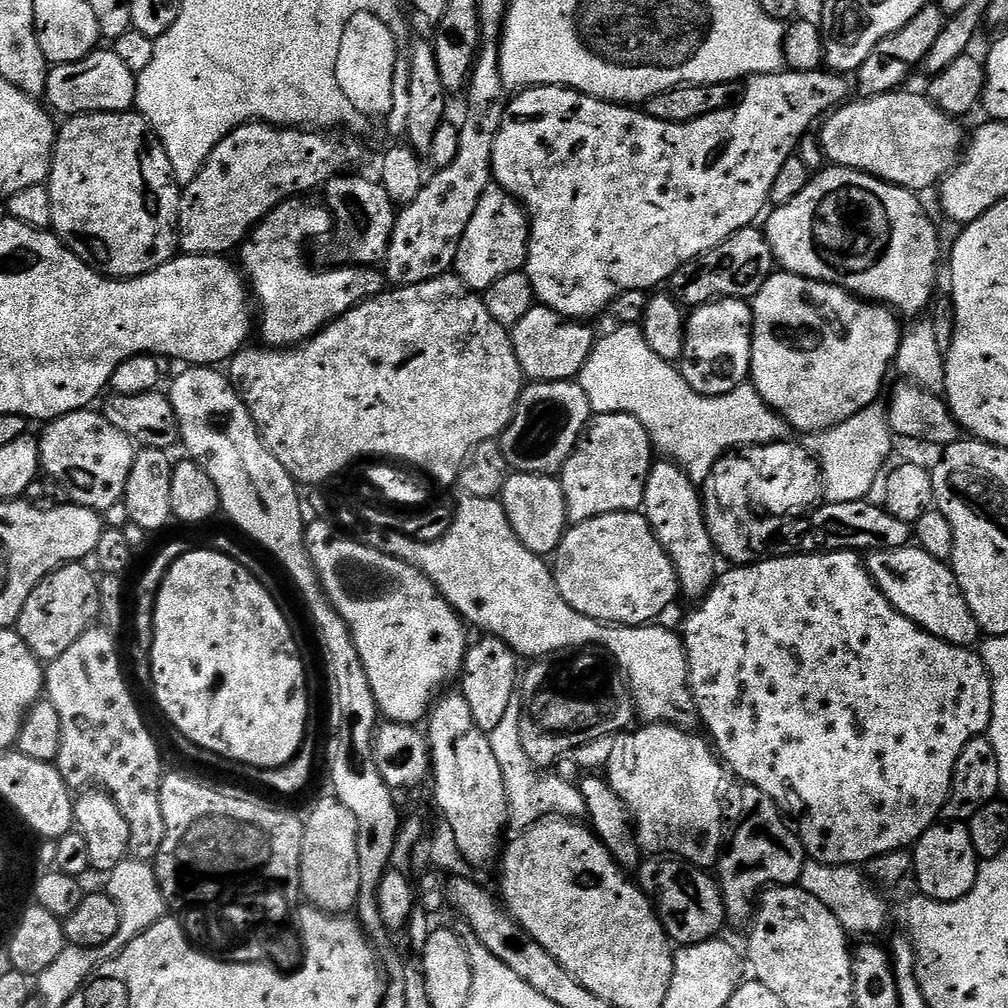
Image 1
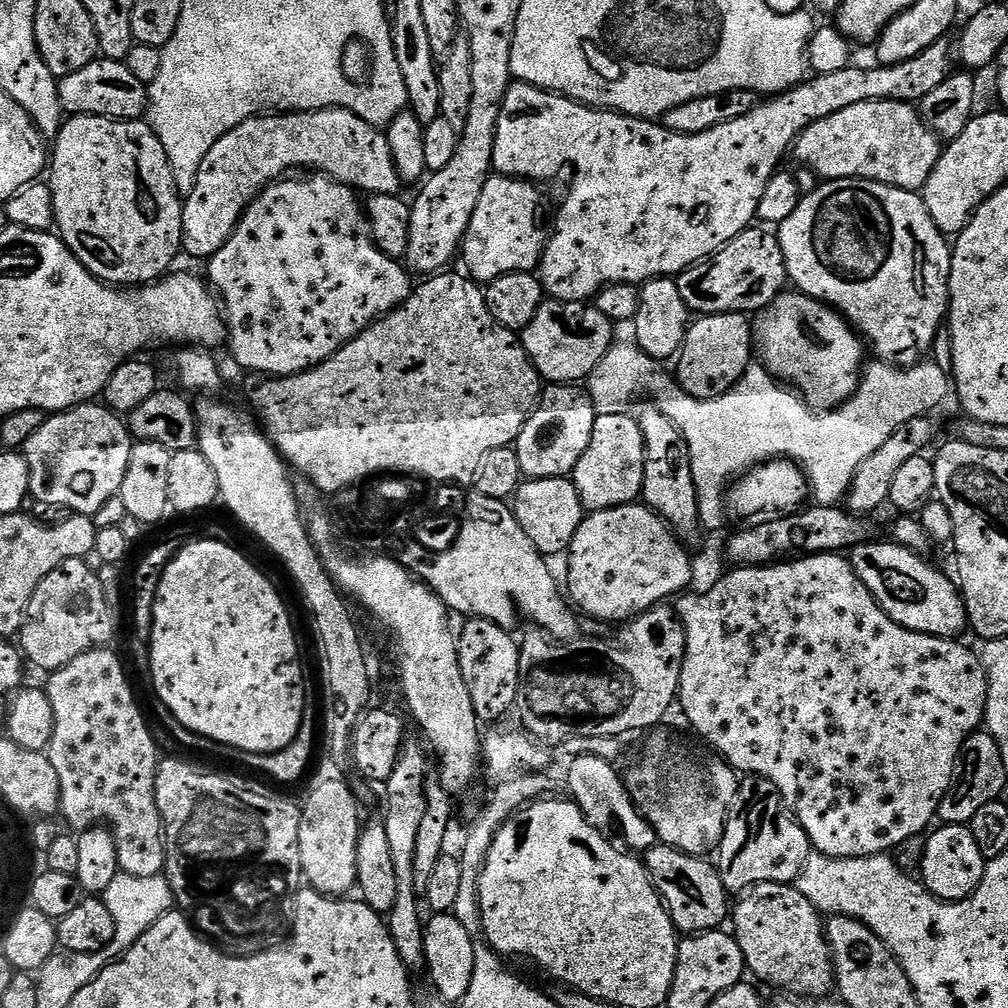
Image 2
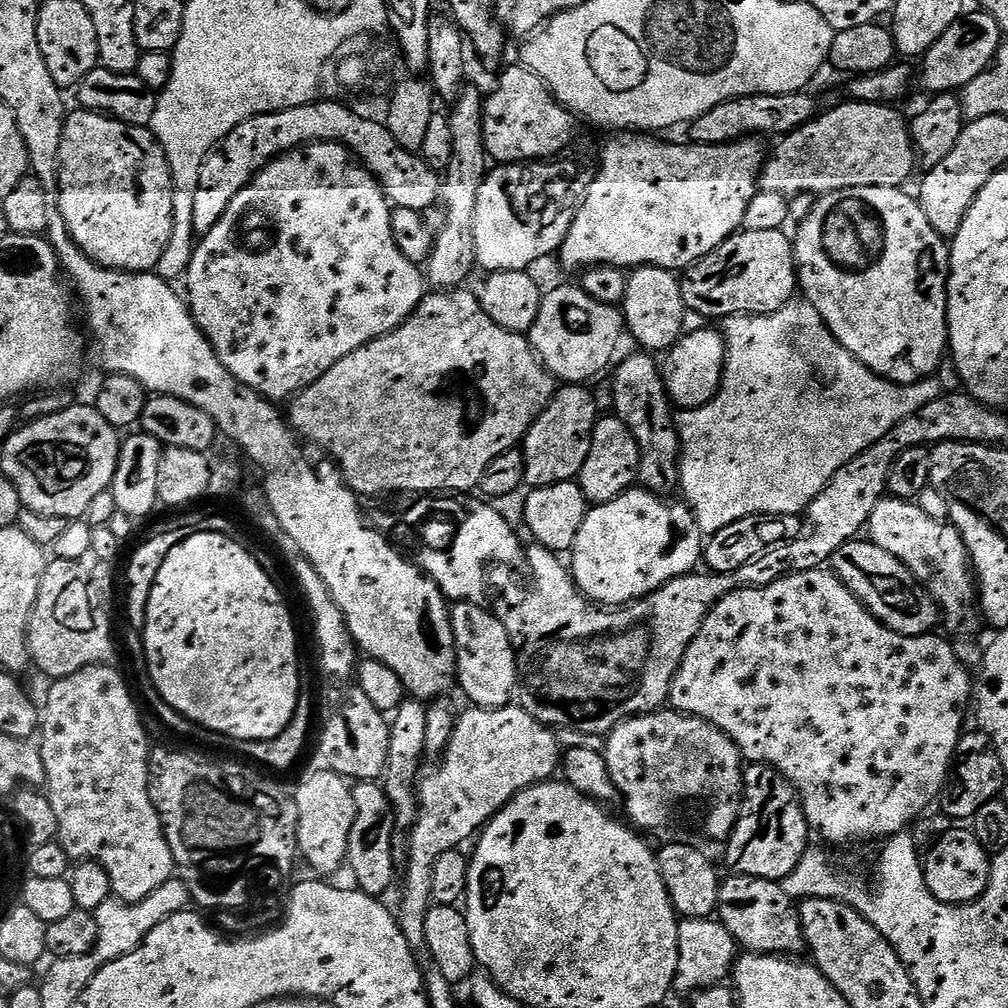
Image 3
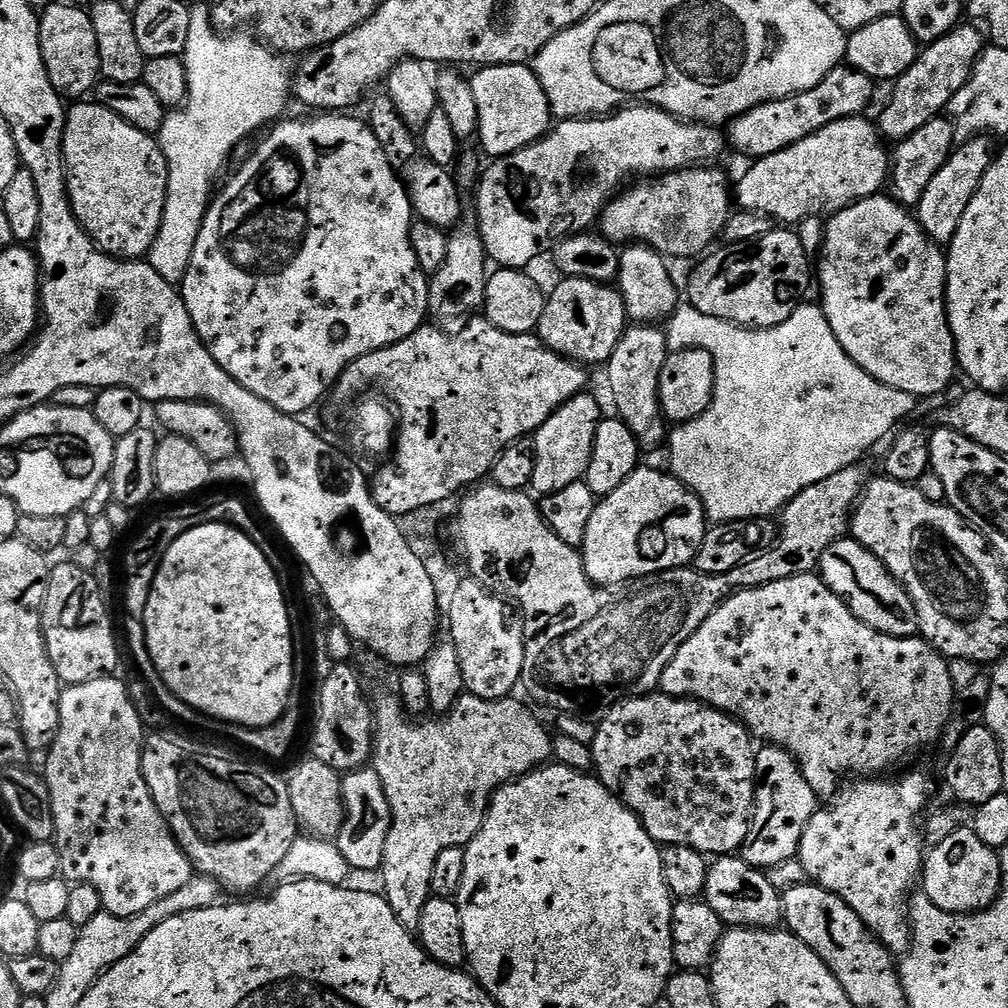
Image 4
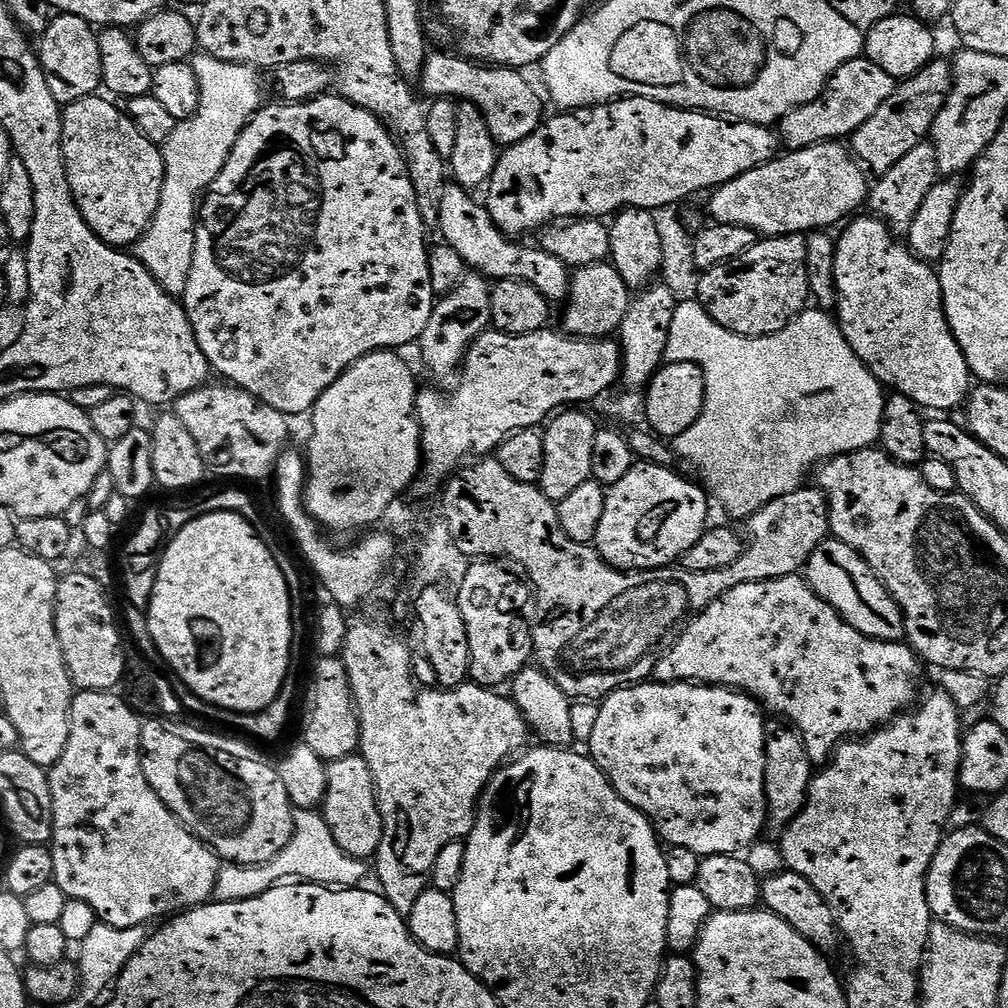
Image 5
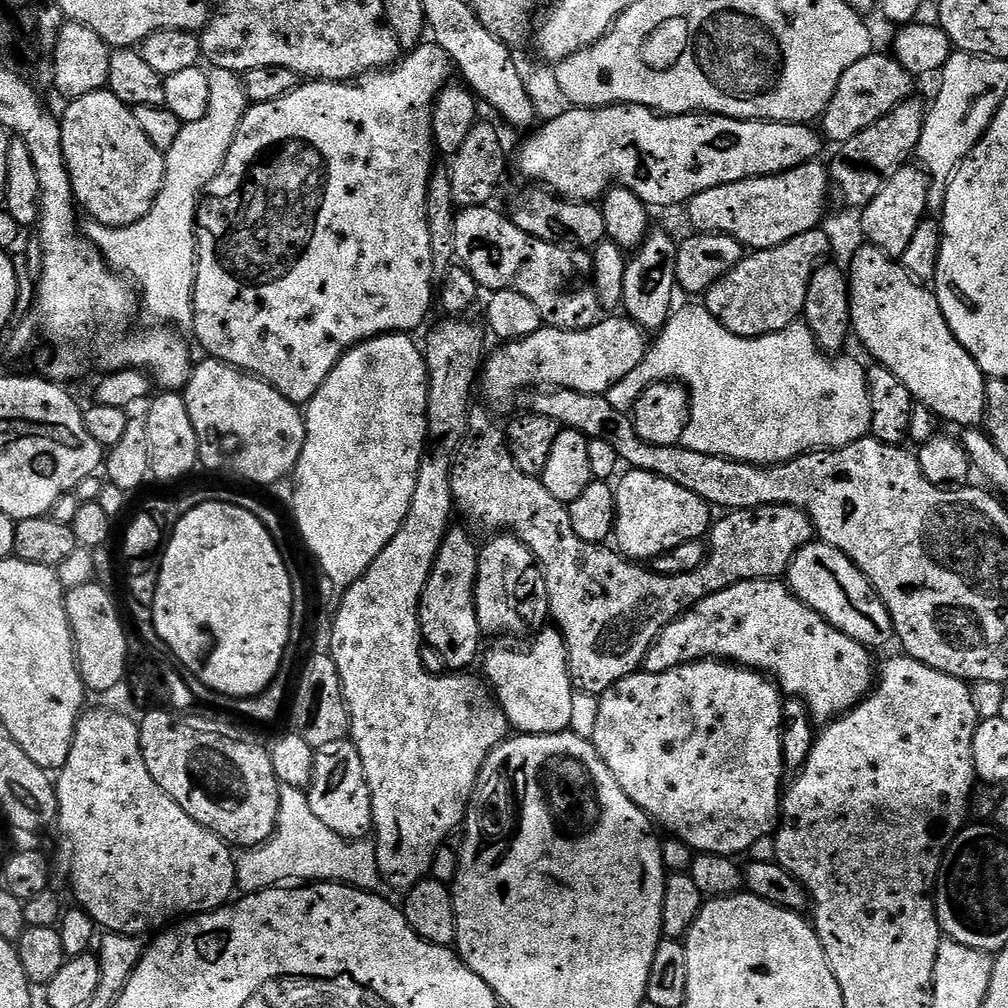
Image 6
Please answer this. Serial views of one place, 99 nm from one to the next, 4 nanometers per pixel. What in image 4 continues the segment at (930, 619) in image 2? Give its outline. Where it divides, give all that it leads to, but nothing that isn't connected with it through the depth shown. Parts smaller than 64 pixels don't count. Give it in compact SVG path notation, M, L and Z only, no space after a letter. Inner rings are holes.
M841 538L835 540L822 554L818 565L818 575L850 606L850 610L866 626L891 636L915 636L919 633L918 610L910 594L886 570L883 562L870 550L866 550L856 540Z

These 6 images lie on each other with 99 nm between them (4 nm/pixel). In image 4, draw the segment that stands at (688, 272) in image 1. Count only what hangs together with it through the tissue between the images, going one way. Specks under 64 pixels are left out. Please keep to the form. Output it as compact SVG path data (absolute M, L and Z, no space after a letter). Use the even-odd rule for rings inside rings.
M777 230L746 244L725 243L723 247L709 251L688 280L687 303L702 310L702 314L710 318L722 318L742 328L773 328L786 322L786 318L790 318L790 314L794 314L794 310L805 303L807 296L804 295L808 287L814 284L814 264L808 261L811 260L810 253L802 248L795 231Z

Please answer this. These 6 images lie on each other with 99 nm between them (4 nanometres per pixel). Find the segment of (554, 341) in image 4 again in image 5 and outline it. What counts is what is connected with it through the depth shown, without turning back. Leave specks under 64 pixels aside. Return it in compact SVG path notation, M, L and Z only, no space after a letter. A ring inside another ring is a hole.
M605 262L577 268L571 273L568 286L568 298L563 305L563 331L570 336L581 338L608 338L619 333L622 318L626 318L626 310L630 303L630 290L626 282L622 282L622 274L618 274L615 264Z

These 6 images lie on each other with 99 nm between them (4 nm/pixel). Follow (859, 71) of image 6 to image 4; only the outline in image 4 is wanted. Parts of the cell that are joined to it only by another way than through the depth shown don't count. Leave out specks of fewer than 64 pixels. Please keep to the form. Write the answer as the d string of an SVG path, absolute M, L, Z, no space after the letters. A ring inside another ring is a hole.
M847 66L835 68L822 82L818 82L818 86L814 86L814 90L799 92L784 100L771 100L735 116L726 128L727 143L731 147L733 144L740 152L749 152L752 158L778 154L778 150L786 150L786 146L794 146L794 142L802 142L802 138L818 134L818 130L822 130L822 126L830 126L830 122L867 113L872 88L873 80L862 74L862 70Z

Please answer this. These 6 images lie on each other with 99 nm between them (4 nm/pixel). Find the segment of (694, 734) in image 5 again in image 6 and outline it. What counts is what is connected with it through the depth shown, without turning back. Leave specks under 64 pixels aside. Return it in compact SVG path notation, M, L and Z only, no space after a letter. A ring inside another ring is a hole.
M695 660L693 664L683 664L665 672L634 672L607 688L599 697L597 729L591 738L598 754L610 766L610 774L622 786L622 790L653 821L656 820L675 839L686 842L693 853L709 856L739 857L739 852L747 853L758 842L758 838L769 835L777 827L782 812L782 789L786 765L782 754L782 729L784 726L782 693L775 683L763 672L754 668L741 668L739 664L717 660Z

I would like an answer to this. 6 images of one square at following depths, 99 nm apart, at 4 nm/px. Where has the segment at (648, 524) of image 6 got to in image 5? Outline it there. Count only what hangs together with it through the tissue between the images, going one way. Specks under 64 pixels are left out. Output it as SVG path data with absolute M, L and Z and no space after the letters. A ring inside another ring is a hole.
M647 462L633 463L631 470L626 474L626 478L622 478L622 482L611 485L607 489L608 497L606 498L606 510L602 510L602 522L598 524L598 534L594 541L594 547L600 553L600 557L611 566L618 568L622 572L647 572L650 568L667 568L675 565L683 556L690 551L698 542L698 538L702 538L702 534L708 531L710 521L708 521L708 504L710 505L710 497L699 483L691 484L684 476L679 476L676 472L671 472L671 467L663 464L649 464Z

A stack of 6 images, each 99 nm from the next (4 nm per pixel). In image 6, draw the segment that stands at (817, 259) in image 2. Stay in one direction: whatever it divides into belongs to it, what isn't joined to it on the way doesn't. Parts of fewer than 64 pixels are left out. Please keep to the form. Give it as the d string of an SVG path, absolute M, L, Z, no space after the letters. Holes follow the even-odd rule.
M871 246L858 250L846 273L851 331L876 359L873 361L902 378L902 386L910 390L913 401L926 405L933 416L960 424L961 429L977 427L984 420L986 377L954 338L935 291L913 280L903 263Z

